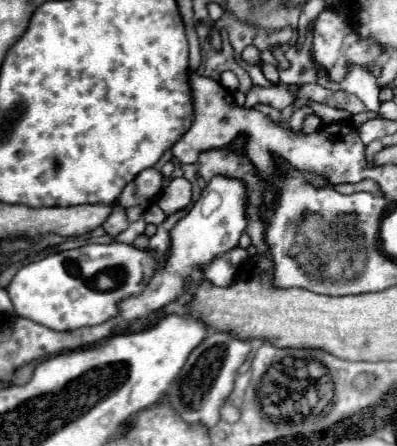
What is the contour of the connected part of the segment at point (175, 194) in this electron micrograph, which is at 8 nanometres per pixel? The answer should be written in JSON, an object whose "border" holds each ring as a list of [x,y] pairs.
{"border":[[[173,178],[159,198],[159,208],[169,216],[191,202],[191,182],[185,178]]]}

